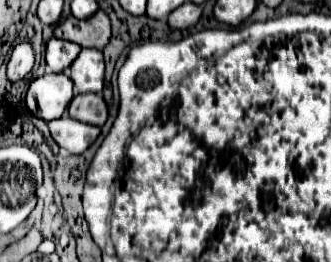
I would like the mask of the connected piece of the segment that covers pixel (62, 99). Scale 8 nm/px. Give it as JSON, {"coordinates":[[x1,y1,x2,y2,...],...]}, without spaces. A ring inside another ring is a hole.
{"coordinates":[[45,73,31,81,27,91,29,111,43,119,59,119,73,99,73,81,65,73]]}

